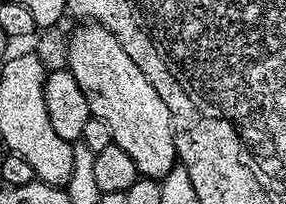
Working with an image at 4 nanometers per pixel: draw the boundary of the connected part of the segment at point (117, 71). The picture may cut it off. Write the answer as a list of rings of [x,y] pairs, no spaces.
[[[84,22],[75,32],[70,32],[66,70],[77,77],[77,85],[81,85],[85,101],[89,101],[92,116],[109,125],[111,142],[133,157],[133,165],[137,165],[140,176],[162,180],[168,175],[177,165],[171,114],[133,57],[121,49],[121,41],[101,24]]]

